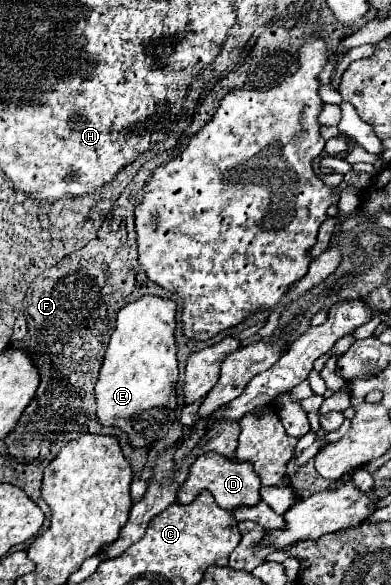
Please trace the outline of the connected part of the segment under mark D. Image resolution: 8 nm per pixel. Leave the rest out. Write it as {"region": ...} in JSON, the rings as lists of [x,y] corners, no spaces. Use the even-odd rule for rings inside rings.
{"region":[[[214,453],[202,455],[198,461],[194,461],[186,483],[178,491],[178,503],[188,505],[204,489],[208,489],[214,495],[216,505],[226,511],[234,511],[238,507],[254,507],[256,503],[260,503],[260,479],[254,467],[250,467],[248,463],[238,463],[236,459],[234,461],[220,459]]]}

